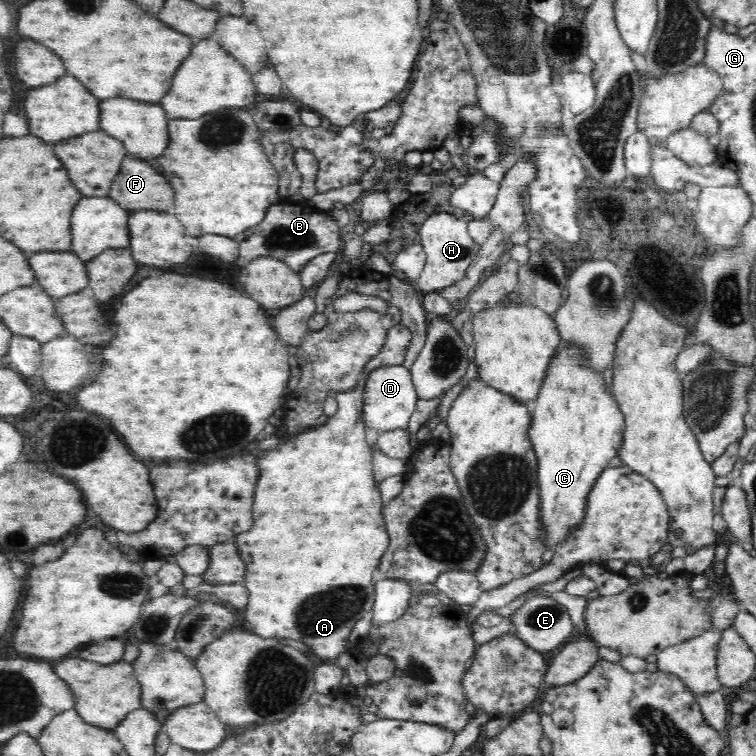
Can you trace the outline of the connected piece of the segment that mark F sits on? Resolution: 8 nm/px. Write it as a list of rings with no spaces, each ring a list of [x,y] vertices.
[[[124,156],[110,183],[108,197],[128,212],[144,209],[170,213],[174,192],[166,178],[150,166],[140,159]]]

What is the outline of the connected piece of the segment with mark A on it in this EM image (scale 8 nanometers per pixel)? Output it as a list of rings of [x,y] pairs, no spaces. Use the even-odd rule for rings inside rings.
[[[404,325],[388,329],[380,352],[366,364],[359,384],[335,399],[338,412],[326,424],[302,429],[296,436],[280,442],[258,460],[260,478],[252,504],[252,528],[239,532],[235,538],[237,551],[246,562],[242,583],[247,588],[247,599],[241,608],[243,625],[260,637],[284,638],[290,643],[311,650],[322,659],[338,658],[346,652],[346,644],[354,624],[362,618],[370,620],[373,612],[374,585],[372,572],[378,566],[382,552],[389,545],[385,520],[380,514],[381,493],[374,472],[368,435],[363,422],[363,380],[371,369],[382,365],[403,364],[412,340],[412,332]],[[304,602],[312,602],[304,608]]]

